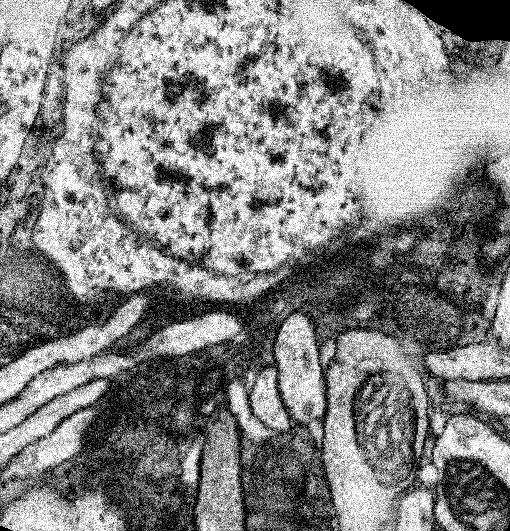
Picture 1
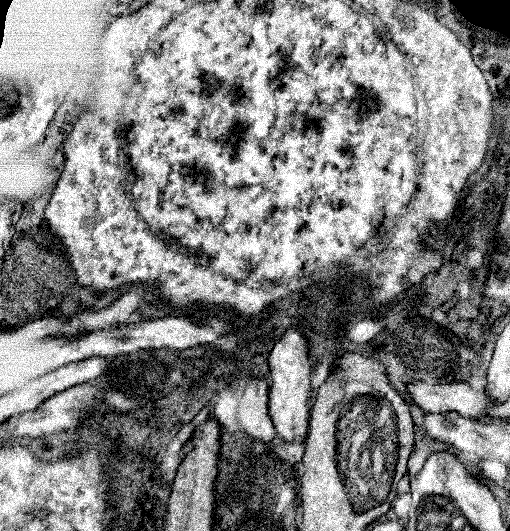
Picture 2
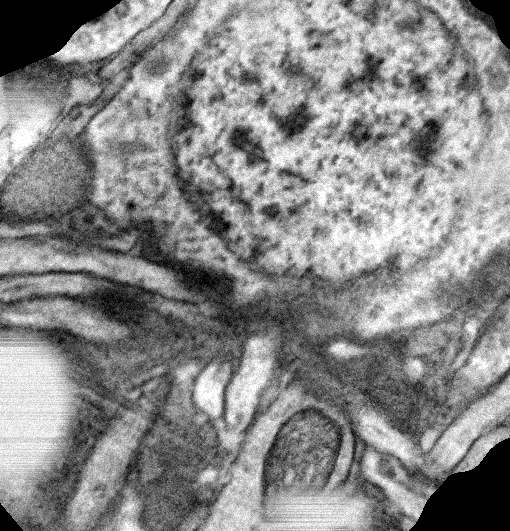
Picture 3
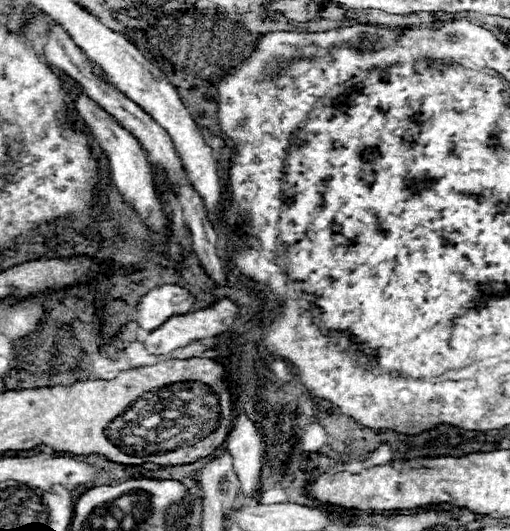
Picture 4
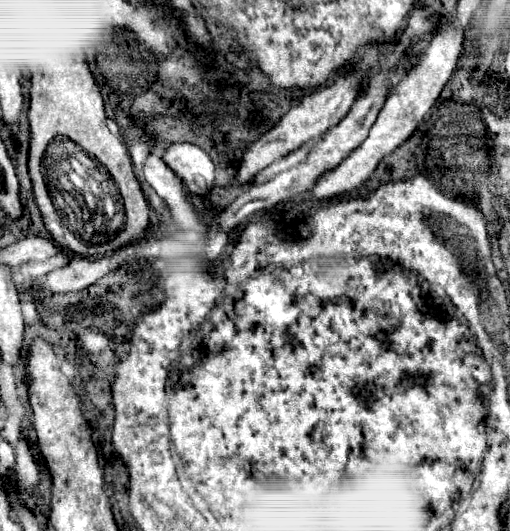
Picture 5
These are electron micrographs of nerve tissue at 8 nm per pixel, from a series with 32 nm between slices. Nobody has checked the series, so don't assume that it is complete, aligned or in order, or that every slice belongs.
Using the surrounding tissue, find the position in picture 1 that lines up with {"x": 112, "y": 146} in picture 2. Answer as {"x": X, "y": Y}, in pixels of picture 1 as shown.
{"x": 88, "y": 165}

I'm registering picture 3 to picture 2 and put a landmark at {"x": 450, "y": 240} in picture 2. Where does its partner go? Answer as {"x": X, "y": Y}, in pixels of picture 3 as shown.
{"x": 455, "y": 298}

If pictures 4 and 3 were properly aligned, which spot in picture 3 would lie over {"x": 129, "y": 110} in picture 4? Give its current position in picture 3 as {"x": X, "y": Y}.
{"x": 46, "y": 284}

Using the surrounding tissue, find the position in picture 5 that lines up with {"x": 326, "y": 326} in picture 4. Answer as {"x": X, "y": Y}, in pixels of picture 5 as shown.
{"x": 206, "y": 332}

